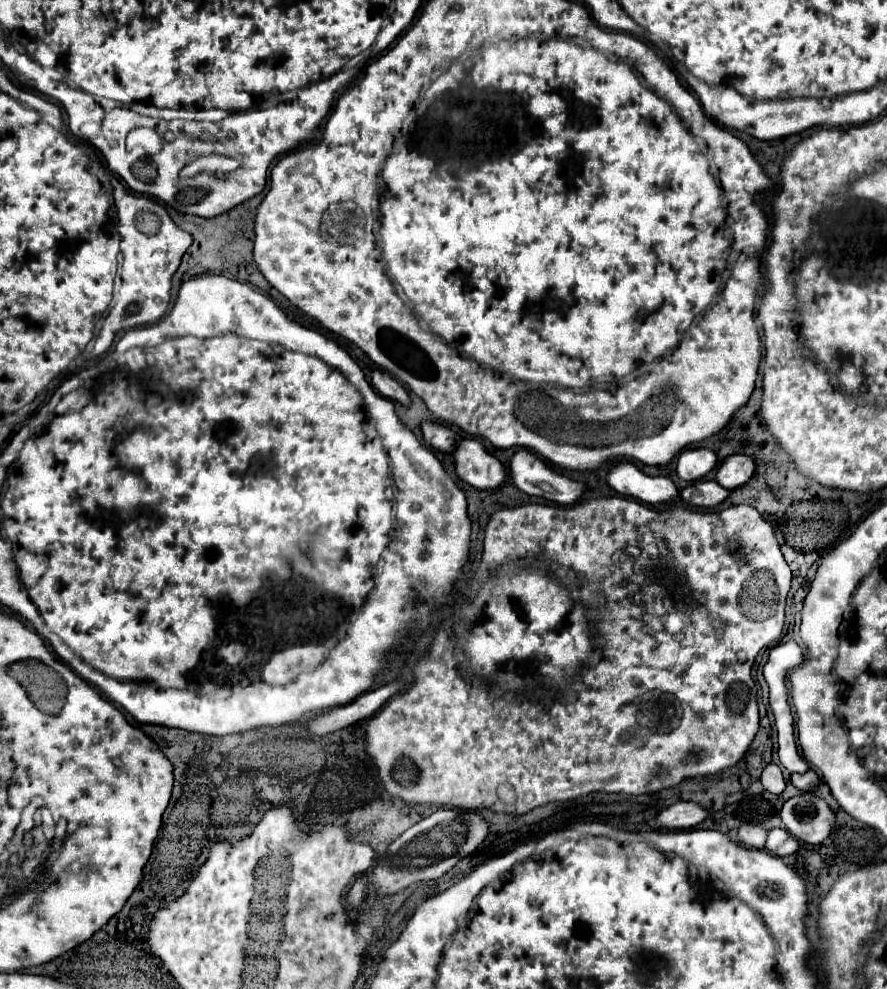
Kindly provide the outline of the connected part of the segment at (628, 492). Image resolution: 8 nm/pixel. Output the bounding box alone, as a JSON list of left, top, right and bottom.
[607,462,679,506]

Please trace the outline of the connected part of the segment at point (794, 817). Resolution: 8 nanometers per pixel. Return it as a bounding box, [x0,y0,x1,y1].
[781,792,835,844]

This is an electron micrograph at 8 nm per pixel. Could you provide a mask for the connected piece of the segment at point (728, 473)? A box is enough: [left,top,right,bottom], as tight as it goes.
[715,454,755,490]

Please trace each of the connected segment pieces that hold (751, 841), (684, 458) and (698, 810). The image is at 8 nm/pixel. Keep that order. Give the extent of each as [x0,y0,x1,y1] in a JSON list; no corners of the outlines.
[[739,824,769,848],[677,448,717,482],[657,802,709,830]]

